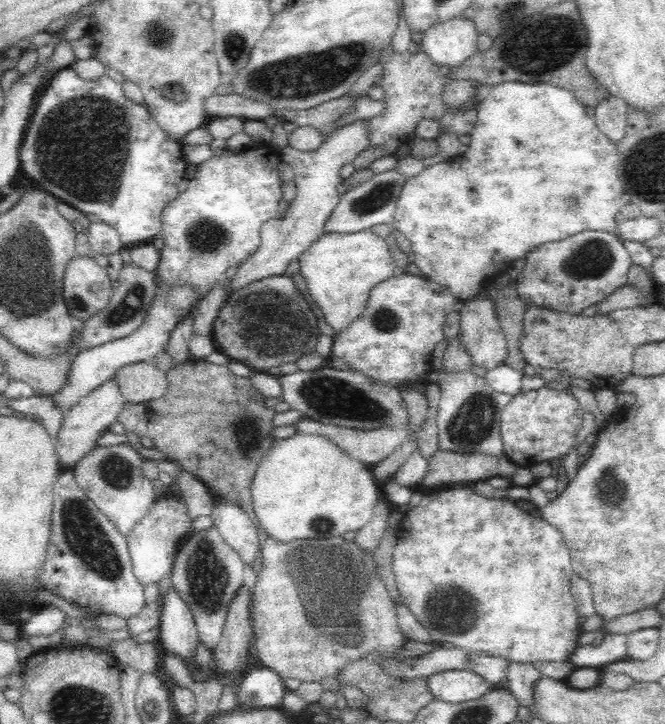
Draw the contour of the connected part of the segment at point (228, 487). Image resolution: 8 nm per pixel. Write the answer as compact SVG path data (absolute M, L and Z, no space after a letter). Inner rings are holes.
M191 359L167 372L167 389L160 398L140 404L126 403L118 413L117 422L139 438L150 439L154 448L169 455L170 461L178 463L181 470L192 473L203 482L215 501L232 501L258 522L252 507L251 485L258 464L276 442L270 437L270 432L276 428L273 425L276 410L267 408L265 400L249 378L235 375L227 366Z

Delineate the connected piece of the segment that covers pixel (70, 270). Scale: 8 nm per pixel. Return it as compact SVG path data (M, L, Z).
M76 255L66 265L63 276L63 297L68 312L78 321L102 310L113 290L106 267L96 263L94 256Z

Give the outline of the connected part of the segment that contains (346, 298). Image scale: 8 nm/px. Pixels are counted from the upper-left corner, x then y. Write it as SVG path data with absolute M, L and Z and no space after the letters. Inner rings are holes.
M370 229L352 233L326 232L298 260L308 294L336 333L364 312L370 291L376 284L396 274L396 263L388 243Z

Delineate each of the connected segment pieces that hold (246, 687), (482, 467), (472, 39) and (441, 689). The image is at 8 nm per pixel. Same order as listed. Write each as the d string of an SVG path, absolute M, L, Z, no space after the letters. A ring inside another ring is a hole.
M255 665L240 680L238 704L241 708L276 708L286 695L283 678L270 668Z
M439 450L428 461L428 473L420 482L424 487L440 488L450 484L475 485L497 475L499 458L480 452L463 454Z
M460 14L424 31L420 50L435 64L456 68L477 51L478 35L476 23Z
M470 669L437 672L427 678L426 685L436 700L452 704L476 700L493 688L484 677Z

